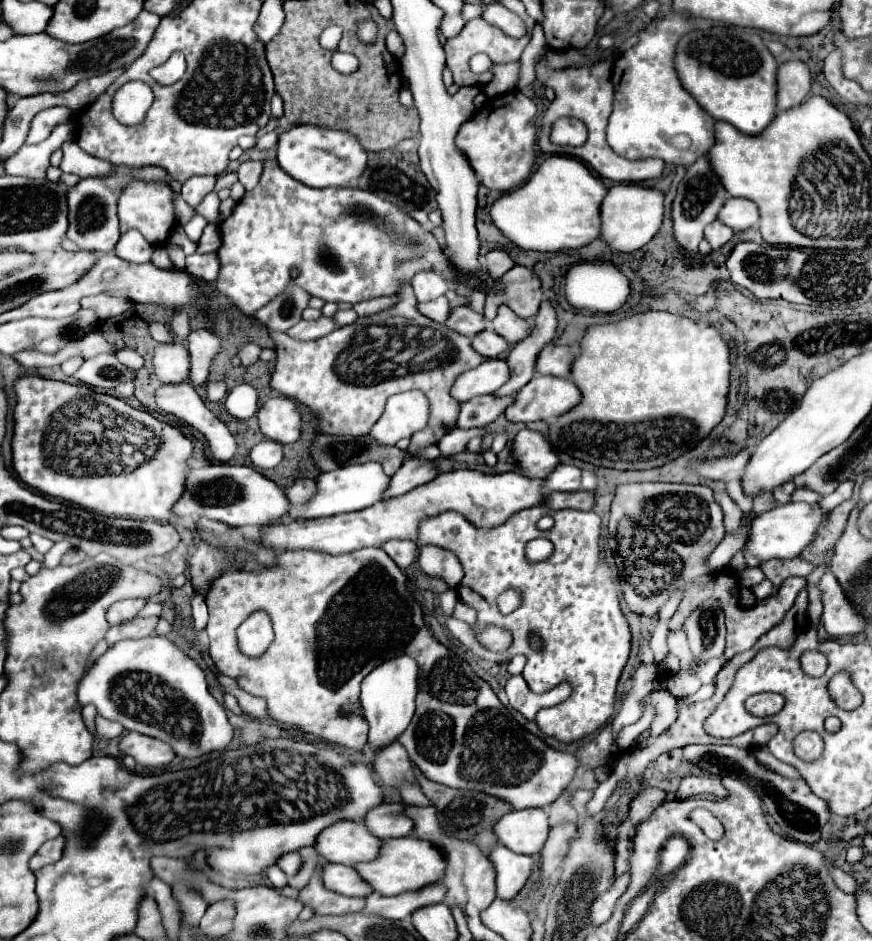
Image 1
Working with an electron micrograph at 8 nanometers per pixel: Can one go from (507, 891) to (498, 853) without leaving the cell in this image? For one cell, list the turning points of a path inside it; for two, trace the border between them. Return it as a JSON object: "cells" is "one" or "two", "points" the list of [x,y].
{"cells":"one","points":[[507,872]]}

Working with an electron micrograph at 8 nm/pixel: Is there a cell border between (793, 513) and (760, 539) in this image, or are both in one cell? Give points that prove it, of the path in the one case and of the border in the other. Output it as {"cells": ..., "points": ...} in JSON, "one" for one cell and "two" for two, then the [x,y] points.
{"cells":"one","points":[[780,529]]}

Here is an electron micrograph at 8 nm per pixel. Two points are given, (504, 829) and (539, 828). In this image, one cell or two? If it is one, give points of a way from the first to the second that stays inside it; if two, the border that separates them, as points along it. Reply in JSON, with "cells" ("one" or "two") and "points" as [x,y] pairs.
{"cells":"one","points":[[522,826]]}

